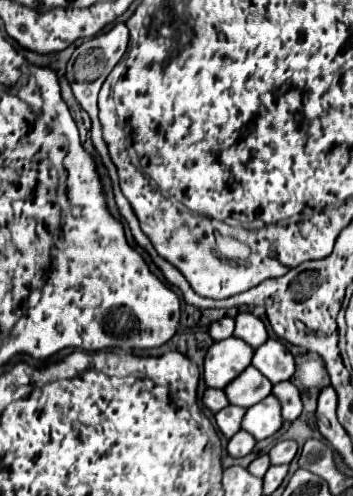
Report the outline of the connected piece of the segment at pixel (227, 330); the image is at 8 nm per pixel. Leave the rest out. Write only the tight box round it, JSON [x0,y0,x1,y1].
[209,316,235,342]

